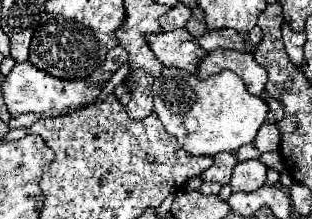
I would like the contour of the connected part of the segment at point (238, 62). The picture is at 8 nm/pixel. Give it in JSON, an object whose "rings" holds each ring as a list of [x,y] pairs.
{"rings":[[[233,49],[211,51],[201,61],[195,75],[209,77],[209,75],[219,73],[219,69],[229,69],[229,71],[237,73],[243,79],[243,83],[247,85],[249,93],[253,93],[253,95],[259,95],[265,89],[267,73],[263,67],[257,65],[257,61],[253,59],[251,53],[241,53],[241,51],[233,51]]]}

